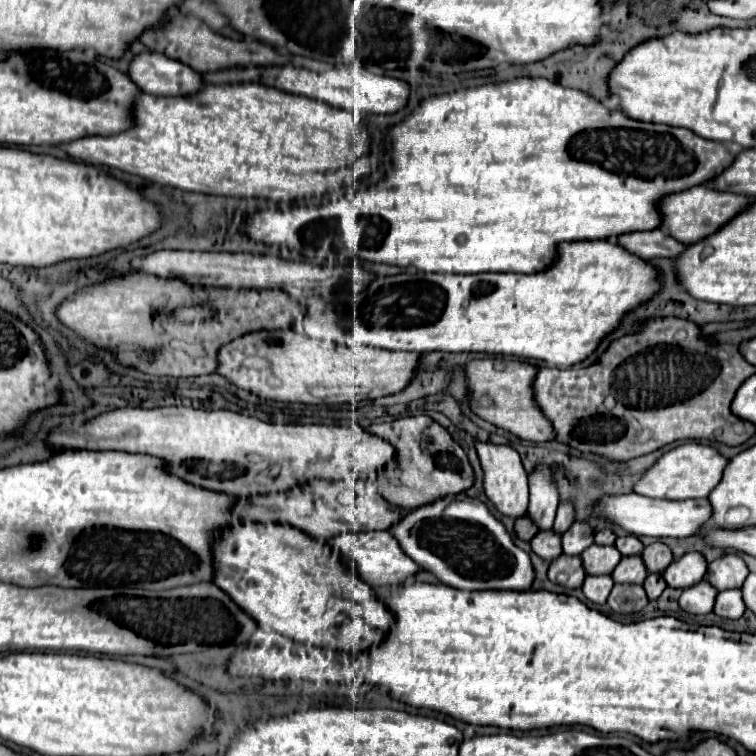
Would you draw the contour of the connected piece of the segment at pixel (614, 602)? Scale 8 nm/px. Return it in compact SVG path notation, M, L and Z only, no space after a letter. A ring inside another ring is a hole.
M614 584L608 596L608 606L618 614L640 612L646 604L648 604L646 592L642 586L636 584Z

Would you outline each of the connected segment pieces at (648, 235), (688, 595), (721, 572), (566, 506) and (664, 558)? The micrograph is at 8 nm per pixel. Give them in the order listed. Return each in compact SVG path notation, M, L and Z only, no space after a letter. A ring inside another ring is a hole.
M644 230L644 232L628 232L620 234L616 240L630 254L650 260L650 258L674 258L684 250L684 244L672 240L664 230Z
M698 582L696 586L690 586L680 596L680 608L688 614L708 614L714 608L716 590L708 582Z
M726 554L708 564L708 572L704 580L708 580L718 592L740 588L748 576L748 568L742 558L736 554Z
M562 502L560 506L558 506L558 514L556 514L556 520L554 520L554 532L556 534L562 534L562 532L566 532L566 528L568 526L572 526L572 522L574 522L574 510L572 510L572 504L570 502Z
M654 542L654 544L646 546L640 556L642 556L650 574L662 574L668 568L668 564L672 562L672 552L662 542Z

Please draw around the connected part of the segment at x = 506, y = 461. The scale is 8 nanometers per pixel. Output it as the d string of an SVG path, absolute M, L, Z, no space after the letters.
M476 442L478 458L484 470L484 492L488 500L498 508L508 518L520 518L526 516L528 510L528 476L522 468L520 456L514 448L510 446L496 446L490 442Z

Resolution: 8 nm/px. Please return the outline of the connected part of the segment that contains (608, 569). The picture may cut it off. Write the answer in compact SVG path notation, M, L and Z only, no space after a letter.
M592 544L580 554L580 558L584 562L584 570L588 576L602 576L602 574L612 574L622 556L620 552L616 552L614 546Z

